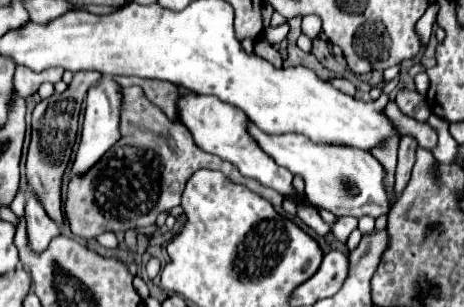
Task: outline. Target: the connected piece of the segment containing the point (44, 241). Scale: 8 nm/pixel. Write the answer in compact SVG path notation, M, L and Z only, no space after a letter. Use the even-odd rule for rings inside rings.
M33 193L27 199L25 207L25 223L27 223L27 241L29 249L33 253L43 253L53 237L61 235L61 229L47 217L41 203L33 197Z

